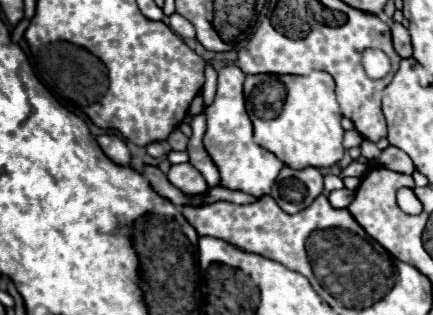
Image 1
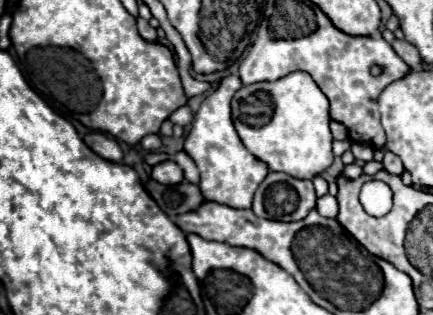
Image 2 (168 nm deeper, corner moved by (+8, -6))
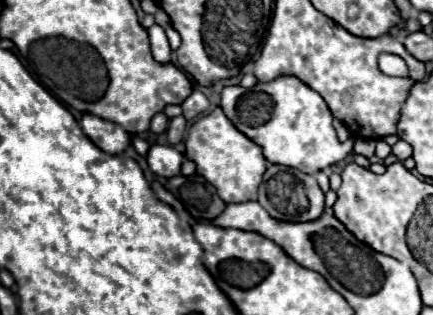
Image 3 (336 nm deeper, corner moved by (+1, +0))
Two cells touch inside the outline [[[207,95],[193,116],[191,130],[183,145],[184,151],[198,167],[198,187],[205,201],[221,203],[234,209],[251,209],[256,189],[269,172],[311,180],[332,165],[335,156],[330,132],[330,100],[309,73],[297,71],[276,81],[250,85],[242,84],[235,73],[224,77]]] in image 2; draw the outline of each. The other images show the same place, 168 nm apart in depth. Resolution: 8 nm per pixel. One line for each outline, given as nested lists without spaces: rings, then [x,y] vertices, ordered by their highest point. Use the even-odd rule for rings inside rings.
[[[297,71],[272,82],[242,84],[231,99],[232,121],[244,147],[268,164],[271,171],[286,173],[296,179],[311,180],[329,169],[335,158],[330,132],[330,100],[309,73]]]
[[[238,74],[224,77],[215,89],[208,92],[193,116],[191,130],[185,137],[184,151],[196,163],[200,182],[198,187],[205,201],[221,203],[234,209],[251,209],[256,189],[270,169],[268,164],[254,157],[240,139],[232,121],[231,99],[242,88]]]

